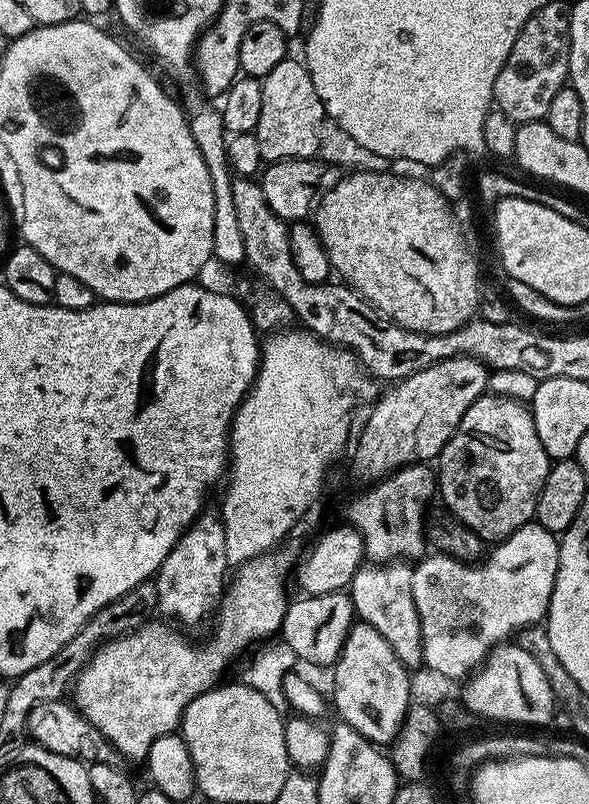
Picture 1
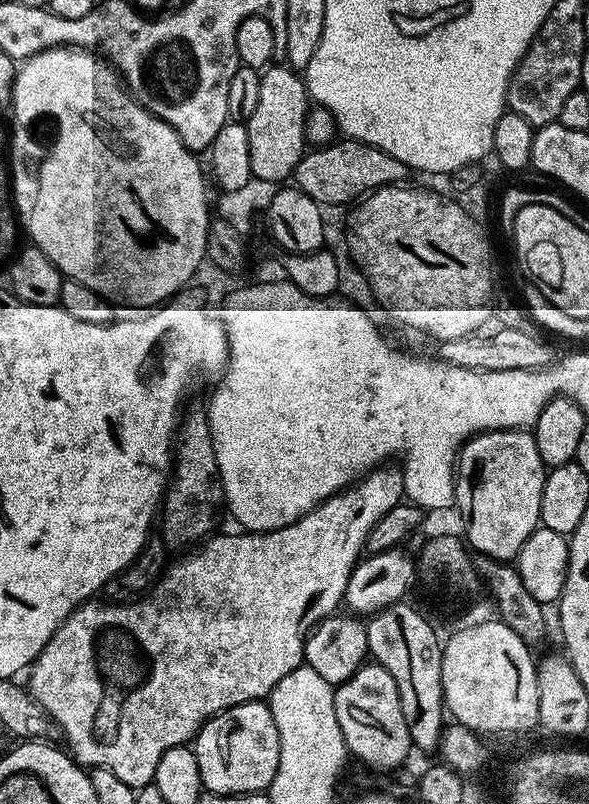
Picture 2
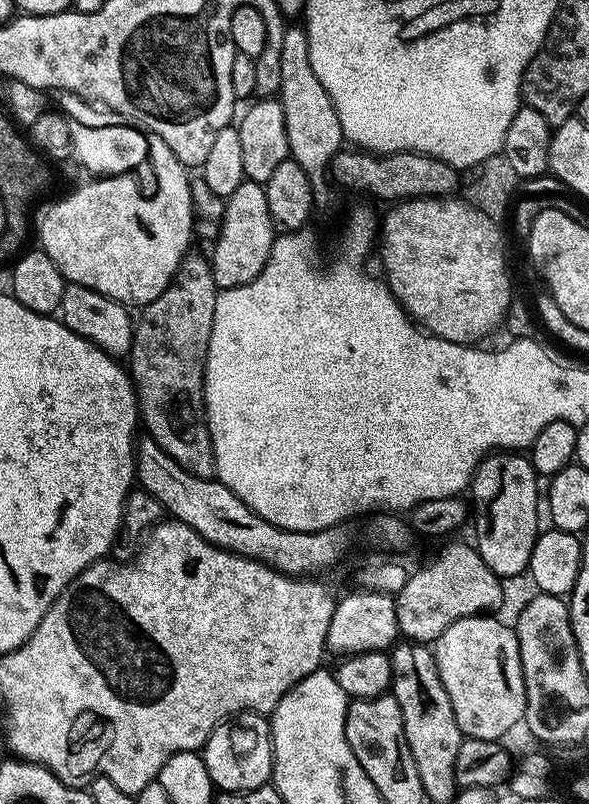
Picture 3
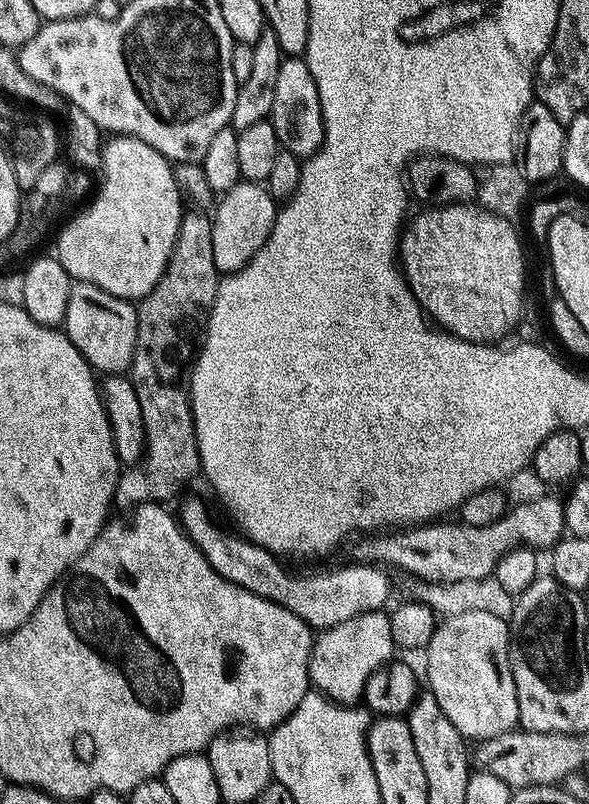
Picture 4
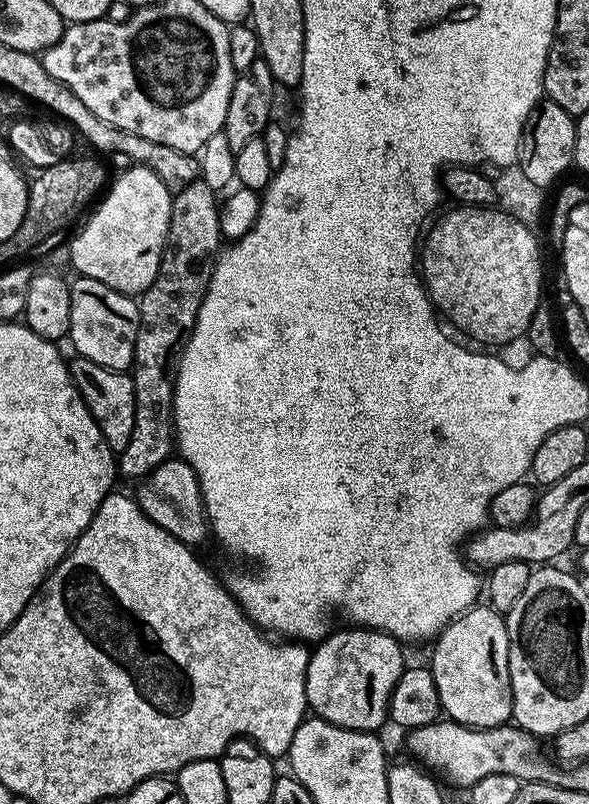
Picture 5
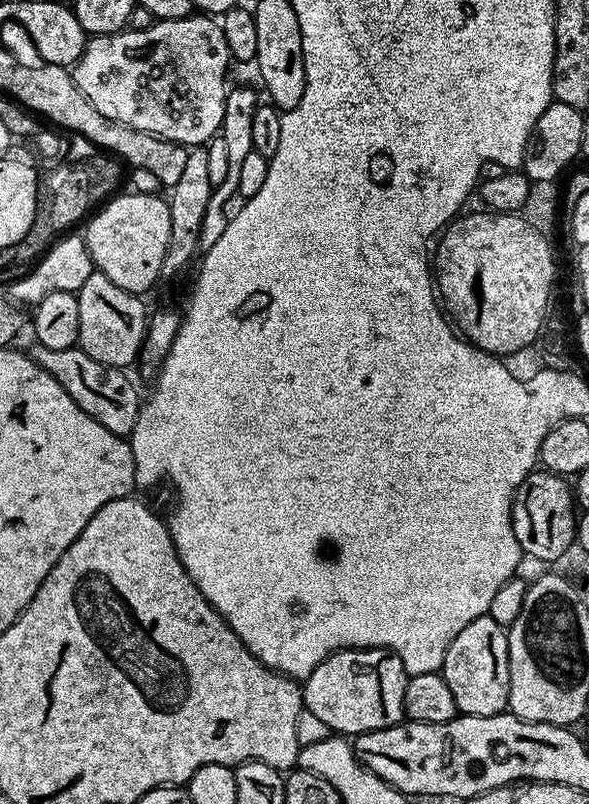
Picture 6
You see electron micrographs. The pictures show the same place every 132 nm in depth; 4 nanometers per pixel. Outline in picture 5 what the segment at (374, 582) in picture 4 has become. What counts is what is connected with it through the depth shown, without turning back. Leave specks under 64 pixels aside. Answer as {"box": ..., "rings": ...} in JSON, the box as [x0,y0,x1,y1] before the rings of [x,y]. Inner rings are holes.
{"box":[134,456,210,548],"rings":[[[176,456],[164,460],[135,488],[134,498],[143,513],[188,547],[196,548],[210,536],[210,525],[197,474],[184,460]]]}

